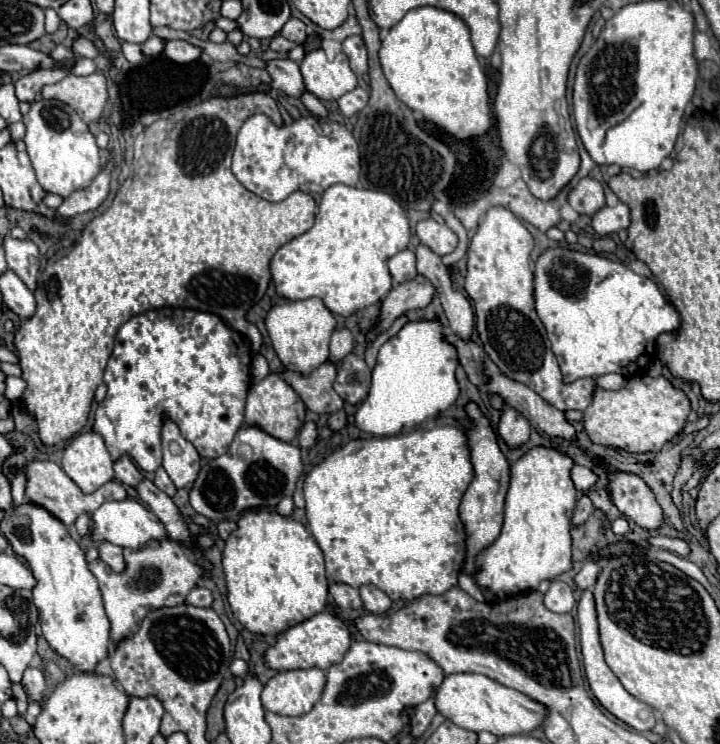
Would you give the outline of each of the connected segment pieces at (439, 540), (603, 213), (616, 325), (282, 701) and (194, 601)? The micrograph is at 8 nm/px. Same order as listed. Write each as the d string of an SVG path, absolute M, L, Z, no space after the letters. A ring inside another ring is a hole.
M435 418L409 434L351 440L345 446L341 446L337 452L333 452L329 458L325 458L321 464L317 464L305 476L303 494L305 494L306 527L313 538L317 540L317 544L325 556L327 578L331 582L349 584L353 588L359 588L363 584L375 584L391 600L413 600L421 594L443 594L445 590L457 586L457 576L461 574L463 564L465 564L465 528L459 518L459 504L461 504L461 498L463 498L463 494L475 474L473 466L471 466L471 452L469 452L467 442L469 442L469 438L467 438L465 428L459 426L453 418Z
M619 202L617 206L609 208L609 206L603 206L595 216L593 216L593 230L599 234L599 236L609 236L613 232L619 232L621 228L627 228L629 226L629 208Z
M557 246L557 248L547 248L545 252L539 254L533 276L535 276L535 308L537 308L537 314L539 314L545 330L547 330L547 336L549 336L551 346L553 346L553 354L559 360L559 366L561 366L561 372L563 372L563 380L565 382L575 382L575 380L585 378L585 376L597 378L597 376L609 374L609 372L623 374L623 372L627 372L627 368L635 368L637 366L637 360L643 360L645 362L643 366L647 366L647 362L651 360L651 354L649 354L647 348L651 348L655 344L655 340L657 340L657 336L661 332L675 332L679 328L679 324L681 324L679 314L665 300L665 296L661 294L661 290L657 288L657 284L653 280L649 280L649 278L643 278L643 276L635 274L631 268L623 266L618 260L609 260L609 258L597 256L597 254L585 254L585 252L577 252L577 250L569 250L569 248Z
M319 668L277 672L263 688L263 708L281 716L307 714L321 698L325 672Z
M195 586L195 588L189 592L189 596L187 596L187 604L199 606L199 608L211 608L211 604L213 604L211 590L201 588L201 586Z

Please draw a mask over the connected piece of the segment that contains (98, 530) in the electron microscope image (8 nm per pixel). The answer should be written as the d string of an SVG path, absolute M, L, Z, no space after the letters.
M127 498L121 502L105 502L99 506L91 520L91 530L95 540L109 540L121 548L141 548L149 540L171 540L161 520L141 502Z

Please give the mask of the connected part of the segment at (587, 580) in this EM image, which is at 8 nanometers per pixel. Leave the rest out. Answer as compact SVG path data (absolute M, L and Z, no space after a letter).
M587 560L587 562L583 564L583 568L579 570L577 578L575 578L577 586L579 586L581 590L585 590L585 588L593 588L593 586L595 586L595 582L597 582L599 572L601 572L599 564L597 564L595 560Z

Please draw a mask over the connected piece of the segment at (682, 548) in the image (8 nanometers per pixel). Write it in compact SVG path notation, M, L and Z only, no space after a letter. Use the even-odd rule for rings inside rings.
M658 535L650 537L648 542L650 545L659 546L659 548L675 551L681 556L687 556L690 553L690 547L683 539Z

